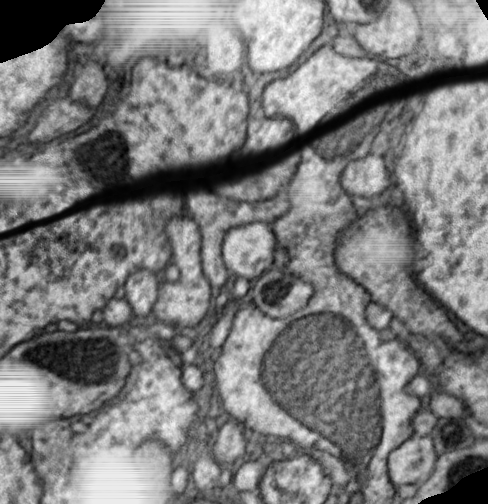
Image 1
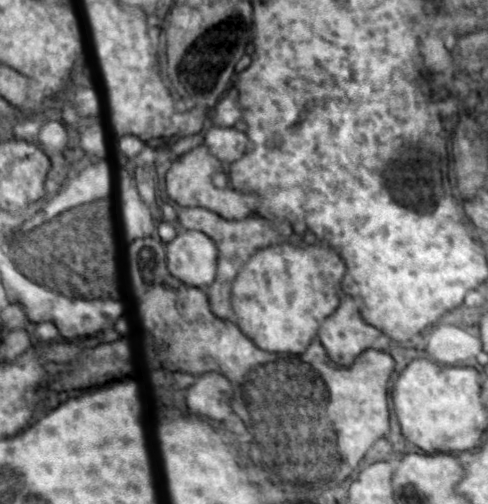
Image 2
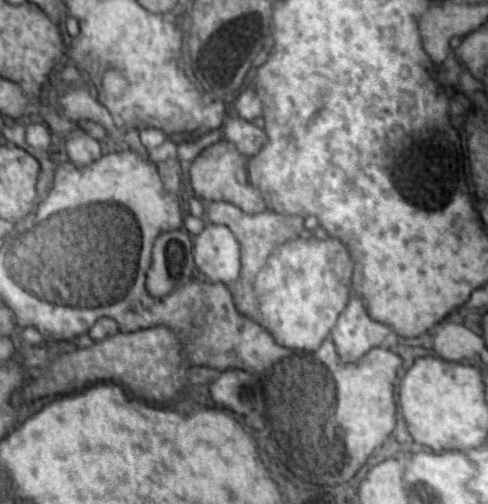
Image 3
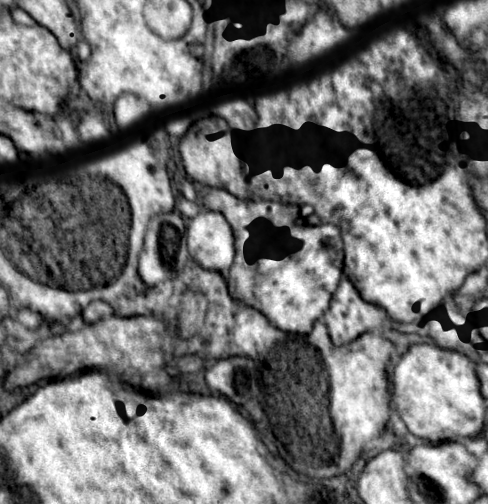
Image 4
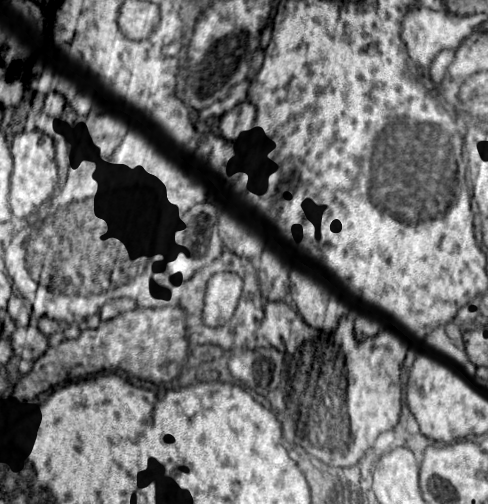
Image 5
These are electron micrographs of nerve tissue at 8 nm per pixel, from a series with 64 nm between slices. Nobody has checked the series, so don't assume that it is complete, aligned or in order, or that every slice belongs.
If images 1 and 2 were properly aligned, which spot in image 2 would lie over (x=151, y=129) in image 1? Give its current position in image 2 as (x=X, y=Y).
(x=426, y=245)

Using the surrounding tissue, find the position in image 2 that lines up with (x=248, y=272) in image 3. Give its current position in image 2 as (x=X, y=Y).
(x=227, y=278)

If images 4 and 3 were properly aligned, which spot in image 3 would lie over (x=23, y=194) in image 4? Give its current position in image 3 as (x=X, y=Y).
(x=37, y=226)

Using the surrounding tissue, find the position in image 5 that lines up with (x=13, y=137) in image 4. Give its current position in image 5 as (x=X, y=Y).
(x=21, y=78)

